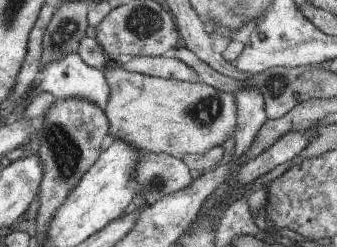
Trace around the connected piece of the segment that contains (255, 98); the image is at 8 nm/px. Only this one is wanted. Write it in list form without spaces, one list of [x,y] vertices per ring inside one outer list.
[[[244,88],[232,93],[237,103],[237,129],[235,134],[235,150],[233,161],[243,157],[245,151],[253,145],[261,125],[267,121],[263,95],[255,88]]]

